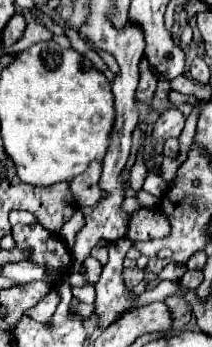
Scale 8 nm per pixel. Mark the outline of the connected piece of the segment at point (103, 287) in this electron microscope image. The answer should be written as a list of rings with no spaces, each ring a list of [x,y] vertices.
[[[123,237],[115,243],[109,243],[109,263],[103,267],[103,273],[101,273],[101,279],[99,283],[95,285],[95,313],[97,313],[97,327],[99,329],[107,329],[119,315],[135,309],[135,307],[143,307],[147,303],[155,303],[155,301],[163,301],[167,299],[169,295],[173,295],[177,289],[179,289],[179,283],[177,281],[159,281],[153,289],[145,289],[143,293],[135,295],[133,291],[127,291],[123,283],[122,272],[124,270],[123,262],[126,257],[127,249],[131,247],[131,239]]]

